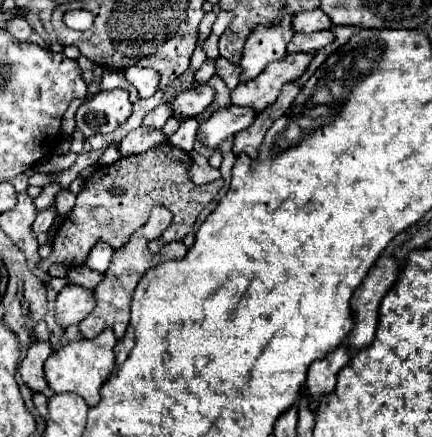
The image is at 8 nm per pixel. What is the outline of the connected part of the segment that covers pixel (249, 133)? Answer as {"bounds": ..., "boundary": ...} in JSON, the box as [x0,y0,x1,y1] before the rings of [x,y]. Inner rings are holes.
{"bounds":[233,102,285,158],"boundary":[[[275,102],[275,104],[271,104],[269,108],[265,108],[263,112],[259,112],[259,114],[255,116],[253,124],[251,124],[249,128],[241,130],[241,132],[235,136],[233,152],[235,152],[235,154],[245,152],[245,154],[249,154],[251,158],[255,158],[255,156],[257,156],[257,150],[259,150],[263,138],[265,138],[267,128],[269,128],[269,126],[273,124],[273,120],[275,120],[277,116],[281,116],[283,112],[285,112],[285,110],[283,110],[283,106],[281,106],[279,102]]]}

